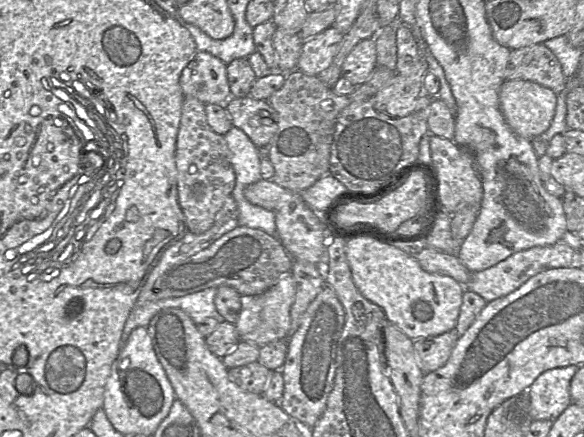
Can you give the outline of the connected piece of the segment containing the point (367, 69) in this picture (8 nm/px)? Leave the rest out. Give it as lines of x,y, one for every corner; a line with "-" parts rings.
374,38
359,42
347,55
342,65
342,76
353,85
366,82
377,67
377,50

